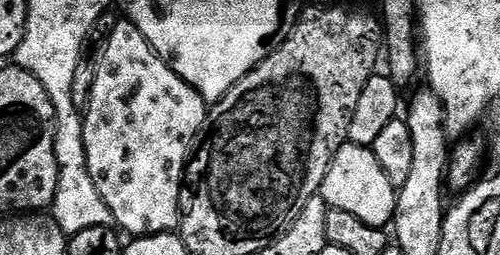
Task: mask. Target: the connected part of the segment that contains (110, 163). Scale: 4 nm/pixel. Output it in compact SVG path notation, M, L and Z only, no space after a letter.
M128 19L118 20L103 45L101 62L95 65L98 75L83 109L83 143L91 183L107 203L116 228L126 229L130 238L172 233L181 224L185 171L195 142L207 125L207 102L152 49L143 31Z

